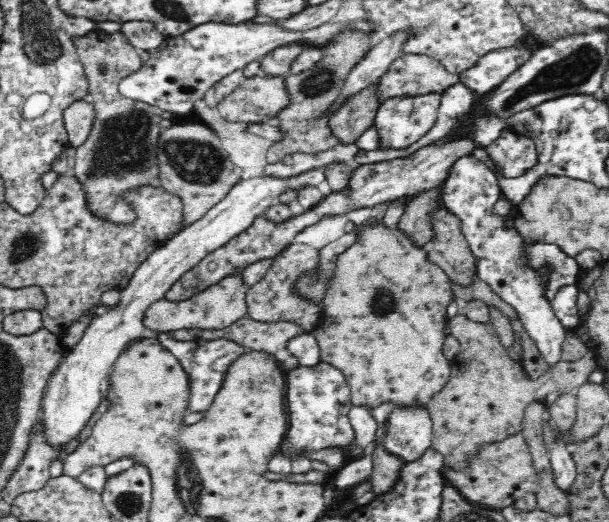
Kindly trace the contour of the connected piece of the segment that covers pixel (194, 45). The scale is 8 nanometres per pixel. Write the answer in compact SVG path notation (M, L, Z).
M361 16L352 21L327 21L310 29L287 29L278 21L257 23L247 21L239 24L210 22L192 28L183 36L165 36L157 50L150 51L150 58L139 70L119 79L118 91L131 100L141 101L176 116L189 116L193 113L193 102L203 99L205 93L216 82L232 72L242 70L249 63L258 62L276 48L299 44L321 48L341 32L352 30L362 34L375 34L379 23L371 17Z

